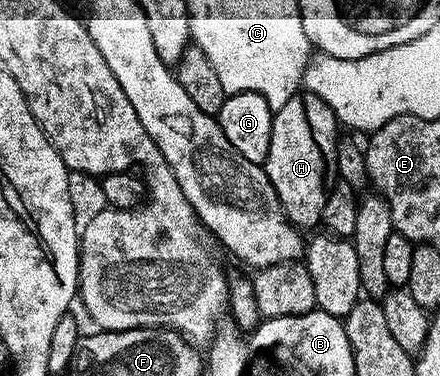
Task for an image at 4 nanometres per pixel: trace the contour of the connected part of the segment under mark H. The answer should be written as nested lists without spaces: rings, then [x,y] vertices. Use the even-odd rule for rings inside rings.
[[[299,92],[273,115],[271,148],[265,161],[265,171],[281,201],[290,222],[298,228],[321,222],[324,204],[331,189],[329,177],[334,177],[339,123],[328,104],[317,95]]]

